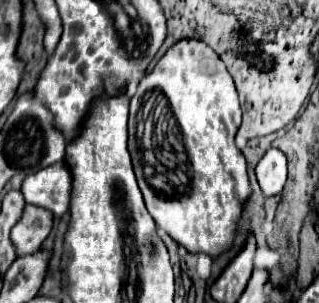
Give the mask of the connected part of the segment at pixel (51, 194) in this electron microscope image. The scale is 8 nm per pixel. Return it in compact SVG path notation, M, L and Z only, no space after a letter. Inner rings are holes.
M64 163L40 169L28 174L24 179L21 192L26 203L52 211L54 217L62 217L68 211L70 201L70 171Z

